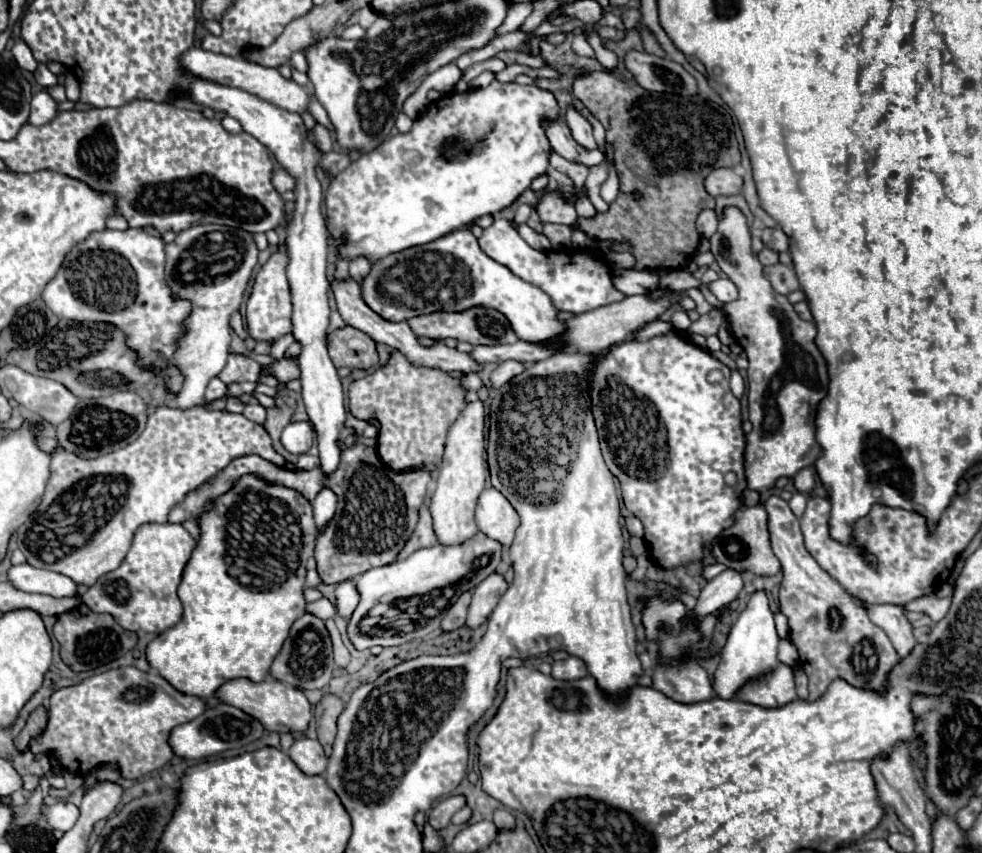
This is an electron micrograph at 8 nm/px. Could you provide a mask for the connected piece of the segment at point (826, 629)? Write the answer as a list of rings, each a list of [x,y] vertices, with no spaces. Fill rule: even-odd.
[[[770,495],[764,501],[764,509],[768,513],[768,531],[770,531],[770,545],[774,555],[778,557],[784,579],[780,587],[780,611],[788,617],[790,625],[790,639],[798,647],[800,653],[800,667],[808,675],[808,689],[810,689],[810,701],[818,701],[828,685],[836,679],[844,679],[854,687],[872,689],[880,695],[886,695],[886,679],[890,671],[898,665],[898,653],[894,645],[890,643],[888,635],[870,621],[866,601],[862,601],[858,595],[852,595],[846,591],[834,577],[830,577],[816,559],[806,551],[802,543],[800,533],[800,521],[790,511],[788,503],[780,499],[778,495]],[[836,609],[842,615],[840,629],[830,627],[830,611]],[[862,639],[878,639],[878,675],[870,675],[868,679],[862,679],[856,675],[852,667],[852,651]]]

